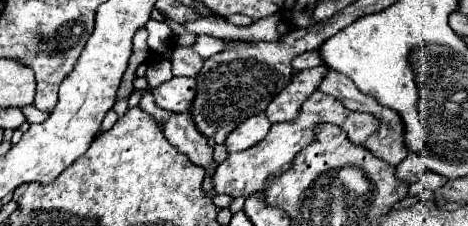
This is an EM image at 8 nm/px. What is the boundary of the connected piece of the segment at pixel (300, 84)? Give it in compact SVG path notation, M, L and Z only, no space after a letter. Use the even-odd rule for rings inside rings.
M319 65L319 67L305 69L305 71L299 71L297 75L293 75L291 83L267 107L267 111L265 111L267 119L271 123L295 119L299 115L301 105L311 97L313 91L319 89L319 83L323 81L323 77L327 73L329 73L329 69L325 65Z

